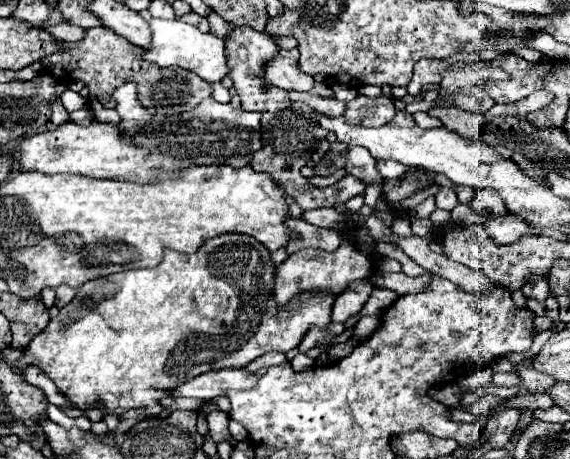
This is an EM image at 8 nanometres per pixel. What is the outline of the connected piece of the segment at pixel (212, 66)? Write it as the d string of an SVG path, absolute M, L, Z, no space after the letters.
M149 19L149 29L153 35L151 47L143 49L143 59L157 63L159 67L171 67L177 65L181 69L197 73L205 81L221 81L227 75L227 65L225 65L225 43L223 39L211 35L211 33L201 33L195 25L183 23L181 19Z

